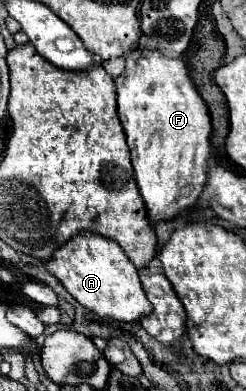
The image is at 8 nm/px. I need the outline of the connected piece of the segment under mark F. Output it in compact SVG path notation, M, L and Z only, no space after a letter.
M137 47L125 57L125 71L115 79L115 89L119 119L127 135L135 179L147 205L149 219L153 223L163 219L169 221L177 213L191 209L205 185L207 159L211 155L211 117L207 103L201 99L195 85L191 83L187 67L181 59L165 57L161 51L151 51L145 47Z

